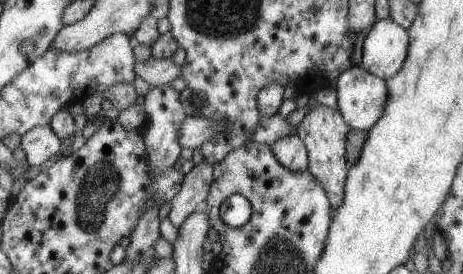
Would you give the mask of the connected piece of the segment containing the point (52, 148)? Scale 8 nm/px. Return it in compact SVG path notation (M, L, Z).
M37 126L21 136L21 146L29 165L43 165L51 157L60 157L61 138L49 126Z

